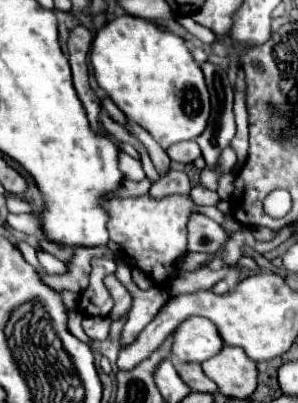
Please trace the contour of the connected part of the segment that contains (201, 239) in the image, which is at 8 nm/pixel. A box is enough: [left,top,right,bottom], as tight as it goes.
[188,212,226,252]

